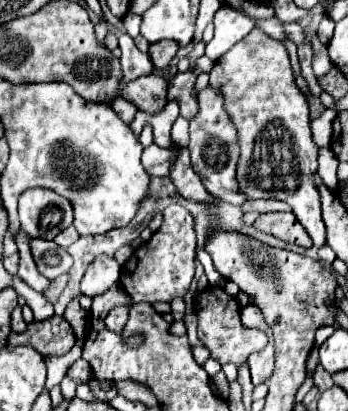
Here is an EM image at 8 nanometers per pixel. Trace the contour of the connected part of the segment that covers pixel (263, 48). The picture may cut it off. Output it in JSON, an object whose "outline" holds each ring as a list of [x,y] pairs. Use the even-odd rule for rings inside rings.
{"outline":[[[253,28],[215,62],[209,84],[225,98],[225,110],[237,128],[241,156],[235,178],[241,192],[247,198],[277,198],[291,204],[293,214],[311,236],[313,246],[323,248],[325,224],[321,220],[317,188],[313,188],[317,144],[311,134],[309,106],[295,84],[285,46]]]}

